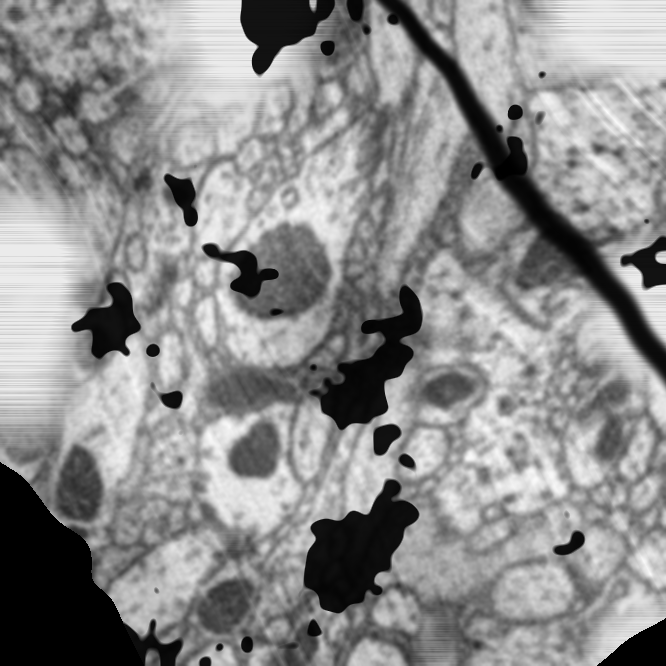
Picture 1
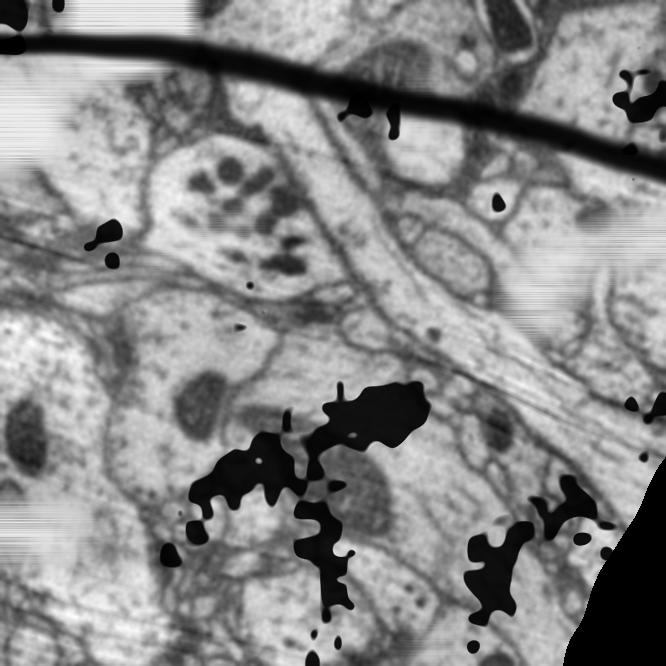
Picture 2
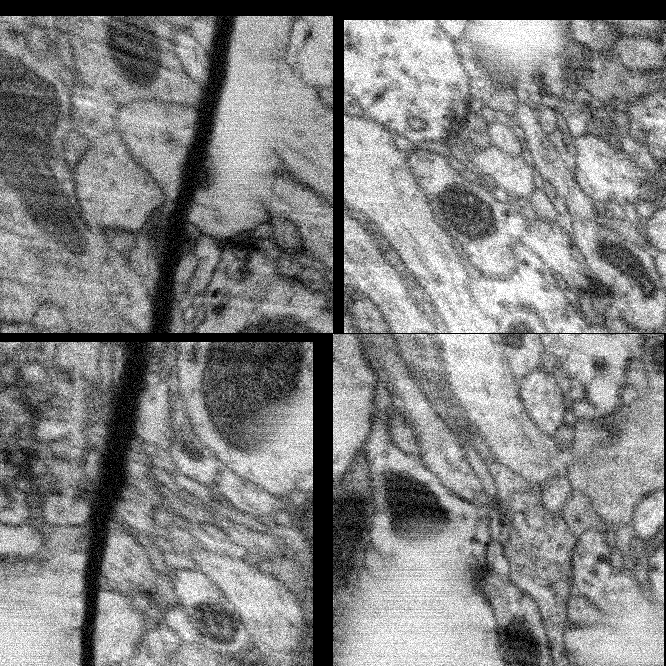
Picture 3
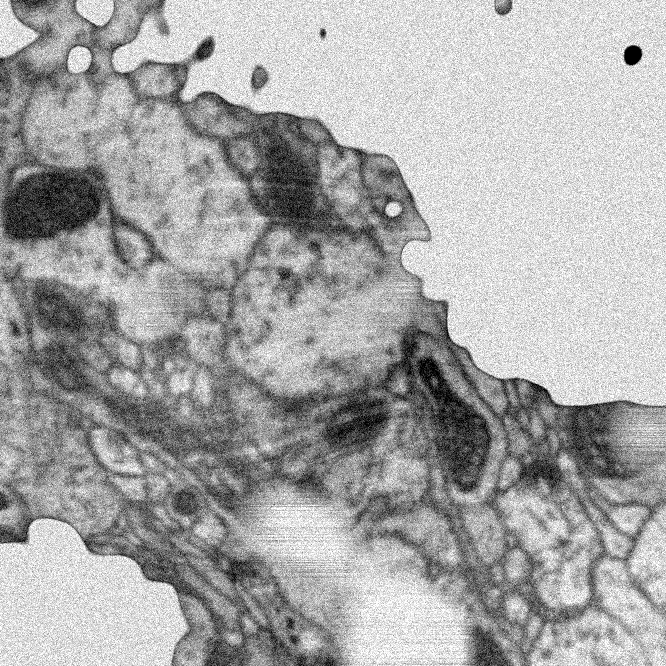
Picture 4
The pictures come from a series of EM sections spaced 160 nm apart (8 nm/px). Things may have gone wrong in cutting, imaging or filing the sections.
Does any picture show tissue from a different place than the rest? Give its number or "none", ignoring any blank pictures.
2

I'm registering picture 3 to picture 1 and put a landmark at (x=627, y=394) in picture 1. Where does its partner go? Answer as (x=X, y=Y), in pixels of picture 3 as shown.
(x=628, y=263)

